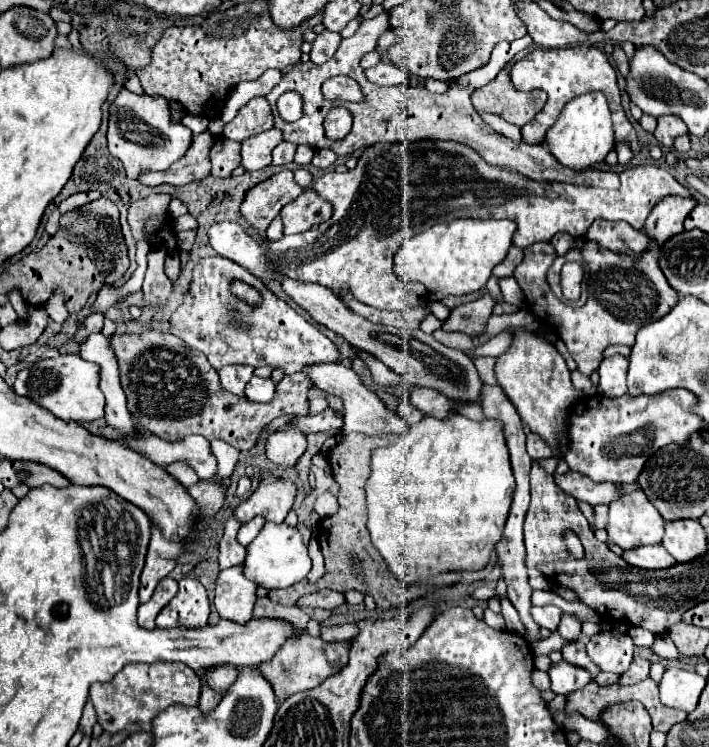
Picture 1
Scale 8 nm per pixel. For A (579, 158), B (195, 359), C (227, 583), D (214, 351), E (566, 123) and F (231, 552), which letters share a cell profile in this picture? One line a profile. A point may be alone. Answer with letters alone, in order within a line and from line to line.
A E
B
C
D
F

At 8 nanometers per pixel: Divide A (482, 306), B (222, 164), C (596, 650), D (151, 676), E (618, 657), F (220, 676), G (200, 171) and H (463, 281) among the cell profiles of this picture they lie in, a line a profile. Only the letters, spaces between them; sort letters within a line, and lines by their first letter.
A
B
C E
D
F
G
H

